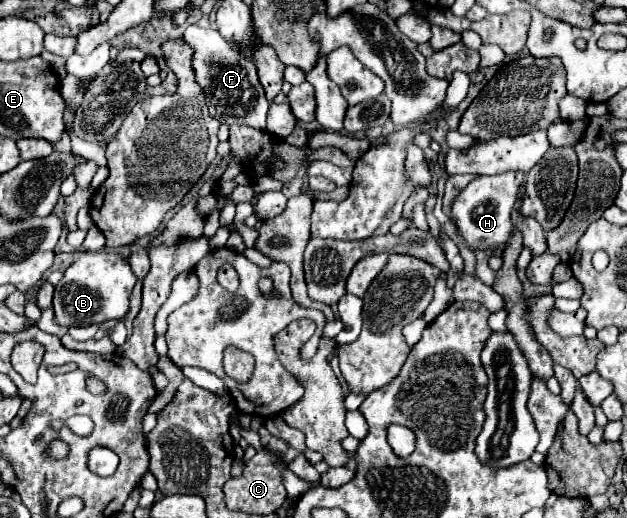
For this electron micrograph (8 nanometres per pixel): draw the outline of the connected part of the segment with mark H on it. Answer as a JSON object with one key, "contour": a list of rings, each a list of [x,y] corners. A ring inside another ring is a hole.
{"contour":[[[508,171],[504,175],[480,175],[470,181],[464,191],[456,197],[452,205],[452,215],[456,217],[458,235],[466,241],[472,249],[494,249],[504,245],[512,233],[512,219],[508,217],[514,211],[518,189],[524,183],[522,171]]]}

